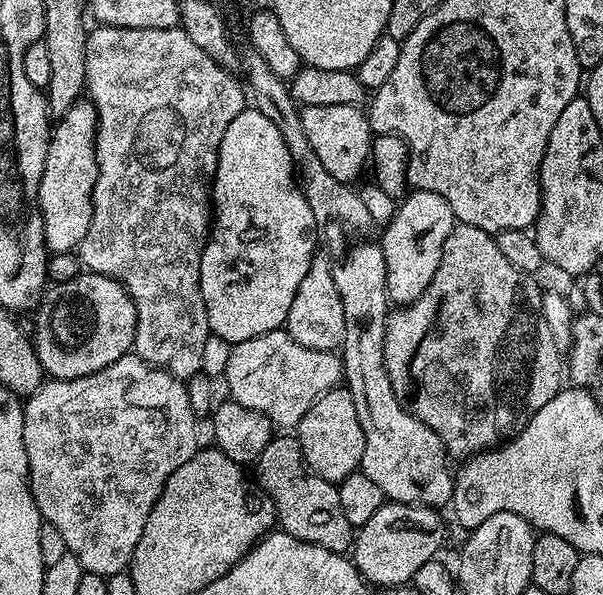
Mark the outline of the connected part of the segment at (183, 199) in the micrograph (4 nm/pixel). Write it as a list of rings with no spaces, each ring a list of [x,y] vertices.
[[[99,25],[92,28],[87,35],[85,47],[85,79],[90,100],[95,102],[95,110],[99,116],[99,132],[95,134],[95,154],[97,155],[97,183],[91,196],[93,203],[93,219],[89,223],[89,231],[85,239],[81,239],[77,256],[84,270],[100,273],[120,281],[133,299],[137,311],[137,331],[133,346],[134,356],[153,369],[163,369],[174,377],[186,379],[201,370],[201,355],[205,348],[205,339],[213,334],[209,327],[209,319],[205,311],[205,303],[201,295],[201,255],[207,246],[209,230],[213,224],[213,185],[212,181],[219,158],[221,139],[225,139],[225,130],[229,123],[241,115],[245,108],[245,85],[230,69],[222,69],[193,39],[189,39],[182,27],[173,29],[126,29],[112,25]]]

